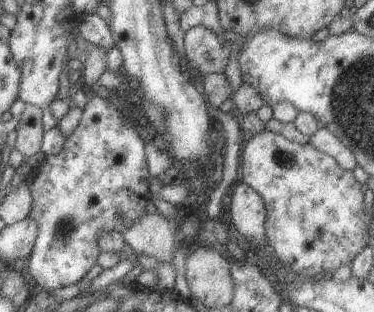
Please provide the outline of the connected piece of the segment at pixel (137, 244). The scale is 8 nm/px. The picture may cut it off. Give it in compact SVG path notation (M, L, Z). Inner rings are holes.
M160 212L148 214L144 219L140 219L124 231L124 239L128 243L128 248L131 253L140 256L154 256L158 261L169 263L173 268L175 267L172 259L174 259L174 249L178 243L176 230L179 225L178 221L182 216L177 212L175 219L166 219Z

